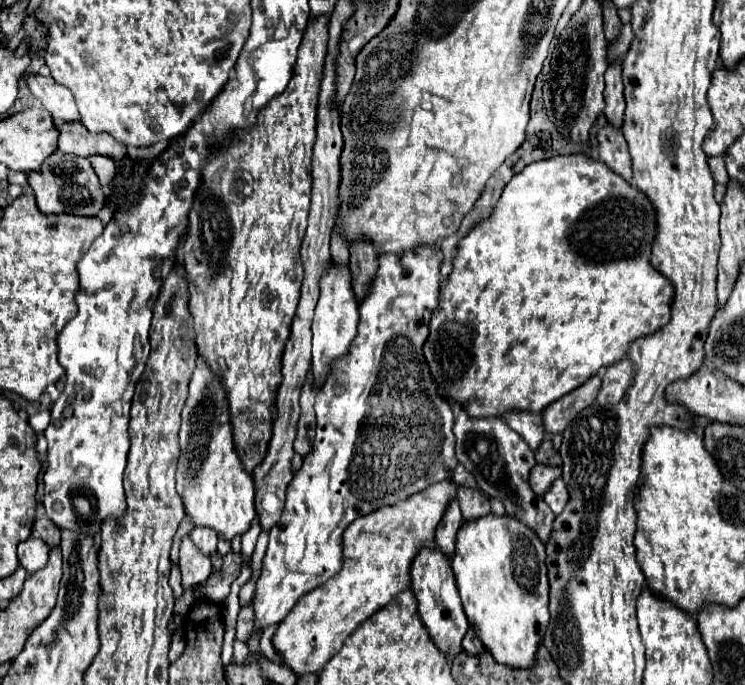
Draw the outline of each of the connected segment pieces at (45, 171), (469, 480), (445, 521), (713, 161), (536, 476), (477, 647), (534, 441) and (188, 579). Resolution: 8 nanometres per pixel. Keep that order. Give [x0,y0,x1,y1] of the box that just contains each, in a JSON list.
[[29,151,105,215],[451,463,477,487],[435,499,461,555],[707,157,729,185],[529,465,561,497],[463,627,483,655],[503,411,545,451],[179,537,211,589]]

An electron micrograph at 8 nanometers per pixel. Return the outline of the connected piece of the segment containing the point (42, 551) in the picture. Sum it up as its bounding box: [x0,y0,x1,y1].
[19,537,49,573]

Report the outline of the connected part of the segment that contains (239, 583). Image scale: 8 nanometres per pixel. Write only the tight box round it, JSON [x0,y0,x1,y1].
[231,559,251,591]

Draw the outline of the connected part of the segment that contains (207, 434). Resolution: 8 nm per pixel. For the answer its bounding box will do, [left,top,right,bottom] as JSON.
[177,357,255,539]

